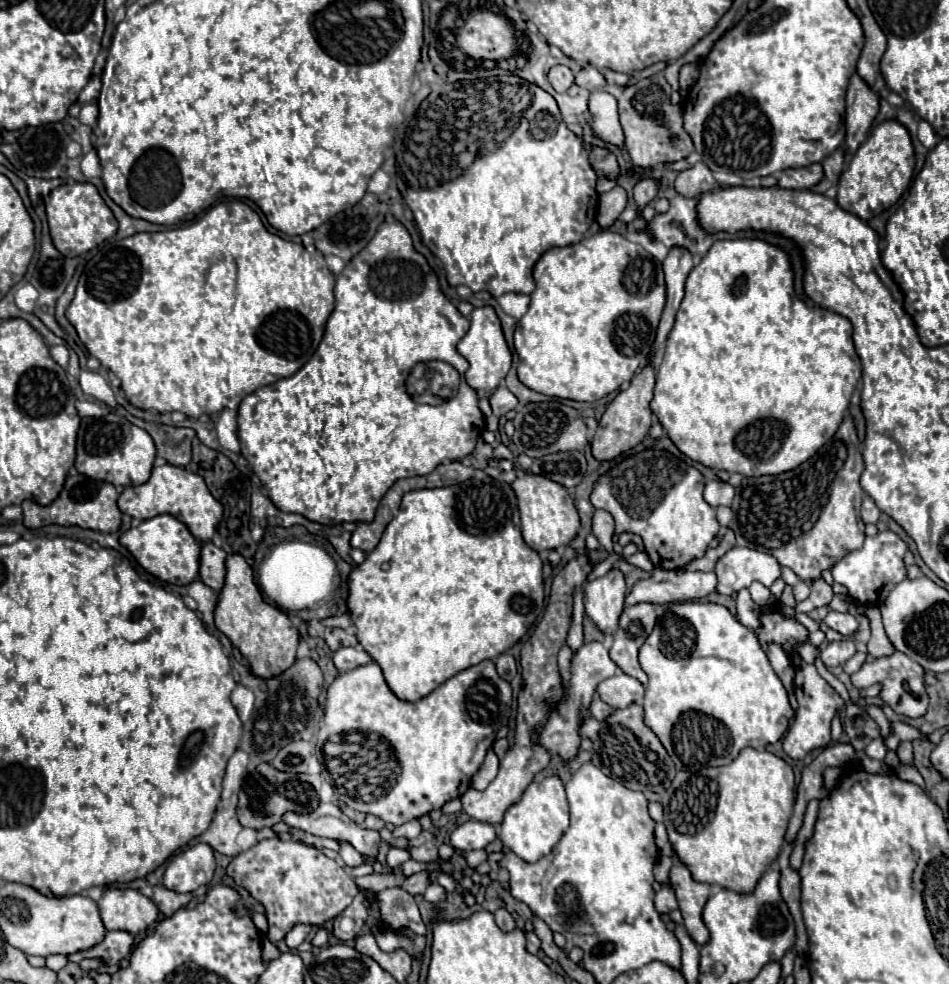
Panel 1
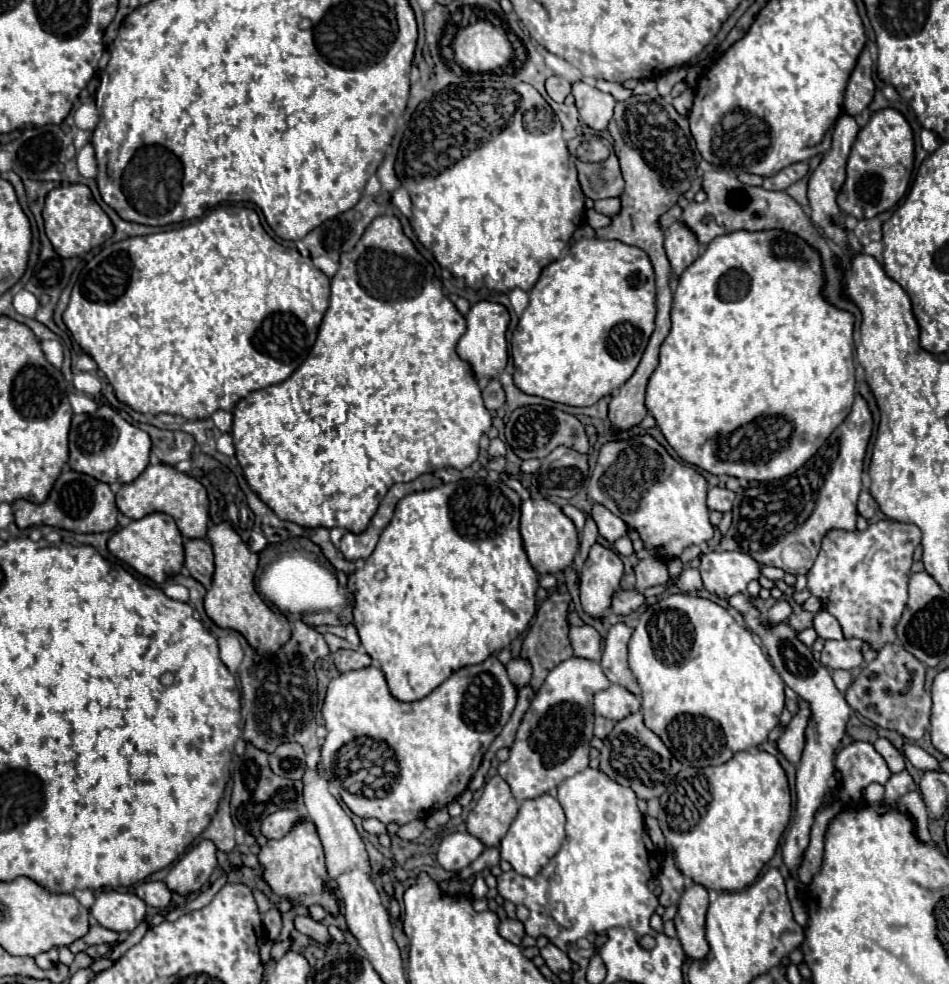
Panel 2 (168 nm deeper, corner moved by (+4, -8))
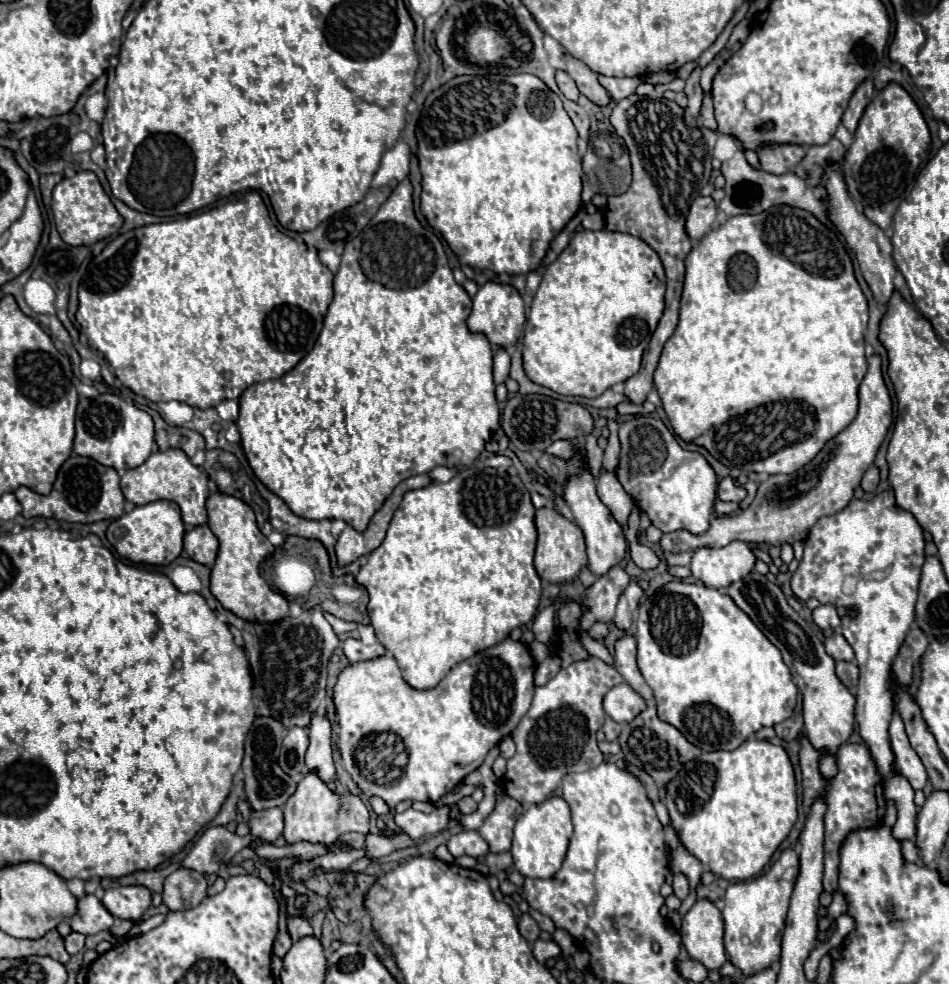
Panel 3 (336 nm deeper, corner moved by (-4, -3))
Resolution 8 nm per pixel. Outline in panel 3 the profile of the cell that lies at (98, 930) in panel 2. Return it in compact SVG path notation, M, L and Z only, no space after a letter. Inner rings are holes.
M85 894L83 898L77 900L77 912L69 920L71 928L85 936L107 930L113 926L113 922L115 922L115 918L111 916L111 912L107 912L107 908L103 908L101 900L95 898L93 894Z

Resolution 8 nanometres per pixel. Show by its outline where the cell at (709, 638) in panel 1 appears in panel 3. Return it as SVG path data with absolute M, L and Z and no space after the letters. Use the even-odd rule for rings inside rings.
M673 580L663 584L639 604L637 612L637 664L657 700L663 722L675 726L691 744L703 752L733 750L763 726L787 720L795 708L797 686L779 648L755 626L755 622L717 588Z

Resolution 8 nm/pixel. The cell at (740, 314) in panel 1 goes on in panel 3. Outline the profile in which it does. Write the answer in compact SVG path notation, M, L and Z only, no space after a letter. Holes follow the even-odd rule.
M779 204L755 216L731 216L725 224L707 232L687 254L685 268L687 270L681 296L679 324L675 328L675 334L667 340L659 358L659 366L655 370L655 386L675 434L681 436L685 442L695 442L707 448L709 454L715 456L727 468L739 468L757 474L797 472L817 456L817 452L823 448L823 444L827 444L827 440L831 440L851 424L857 414L857 388L867 372L867 360L863 352L863 332L867 328L867 298L855 278L853 262L843 242L839 240L835 230L821 224L815 216L811 216L811 212Z

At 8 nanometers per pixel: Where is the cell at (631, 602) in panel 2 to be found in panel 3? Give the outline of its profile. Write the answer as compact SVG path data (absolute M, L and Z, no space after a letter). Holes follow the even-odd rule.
M621 566L609 568L607 574L599 576L595 584L585 588L585 604L589 610L581 612L579 630L587 632L595 622L609 624L615 616L615 606L621 596L621 592L629 584L629 574Z

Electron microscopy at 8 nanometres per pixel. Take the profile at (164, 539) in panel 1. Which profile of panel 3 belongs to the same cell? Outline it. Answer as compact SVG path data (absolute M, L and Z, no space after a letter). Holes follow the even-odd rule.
M157 500L143 506L135 506L131 512L115 518L107 528L107 540L127 560L135 564L171 564L183 550L185 526L181 520L179 506L169 500Z

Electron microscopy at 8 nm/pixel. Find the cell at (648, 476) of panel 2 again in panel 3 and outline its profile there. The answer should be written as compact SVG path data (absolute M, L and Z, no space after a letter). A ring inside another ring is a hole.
M635 416L621 424L621 460L617 478L635 504L663 532L689 530L703 534L713 516L717 496L717 476L711 464L699 452L689 452L679 446L669 428L653 416Z

